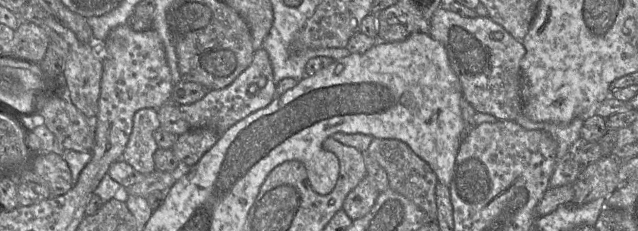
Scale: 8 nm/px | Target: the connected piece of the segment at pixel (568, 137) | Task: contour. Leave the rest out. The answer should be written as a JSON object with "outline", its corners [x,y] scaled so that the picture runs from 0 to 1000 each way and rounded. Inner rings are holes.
{"outline":[[[817,494],[807,515],[807,528],[826,563],[859,571],[873,619],[873,706],[906,606],[911,606],[909,563],[915,532],[915,506],[904,506],[887,537],[873,537],[865,528],[837,528]]]}

